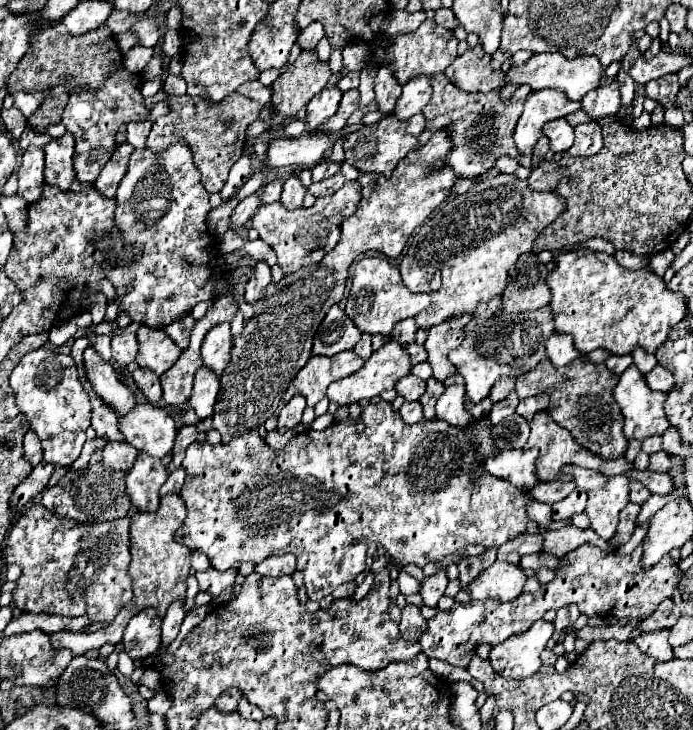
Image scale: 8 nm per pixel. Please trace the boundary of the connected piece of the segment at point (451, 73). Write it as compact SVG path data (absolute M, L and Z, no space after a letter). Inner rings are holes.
M480 44L468 49L463 55L455 59L453 65L445 69L445 75L451 83L455 83L463 91L493 91L501 87L503 71L497 75L489 62L492 56L485 53Z

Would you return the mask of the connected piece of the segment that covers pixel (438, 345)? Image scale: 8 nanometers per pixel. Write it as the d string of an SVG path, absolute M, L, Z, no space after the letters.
M459 315L459 317L451 317L445 319L439 325L433 325L427 331L427 341L425 341L425 349L429 353L429 363L433 367L433 377L437 381L445 381L449 375L455 373L453 363L449 363L447 353L453 347L459 347L465 333L463 327L469 323L471 315Z

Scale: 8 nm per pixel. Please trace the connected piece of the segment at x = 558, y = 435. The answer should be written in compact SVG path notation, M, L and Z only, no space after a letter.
M539 411L531 419L531 437L527 447L539 447L537 457L537 479L539 481L553 481L563 479L561 467L563 465L581 465L587 457L587 449L579 447L571 433L555 423L547 411Z

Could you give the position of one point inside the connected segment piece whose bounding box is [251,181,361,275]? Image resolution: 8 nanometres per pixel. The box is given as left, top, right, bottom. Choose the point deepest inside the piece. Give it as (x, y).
(303, 236)

